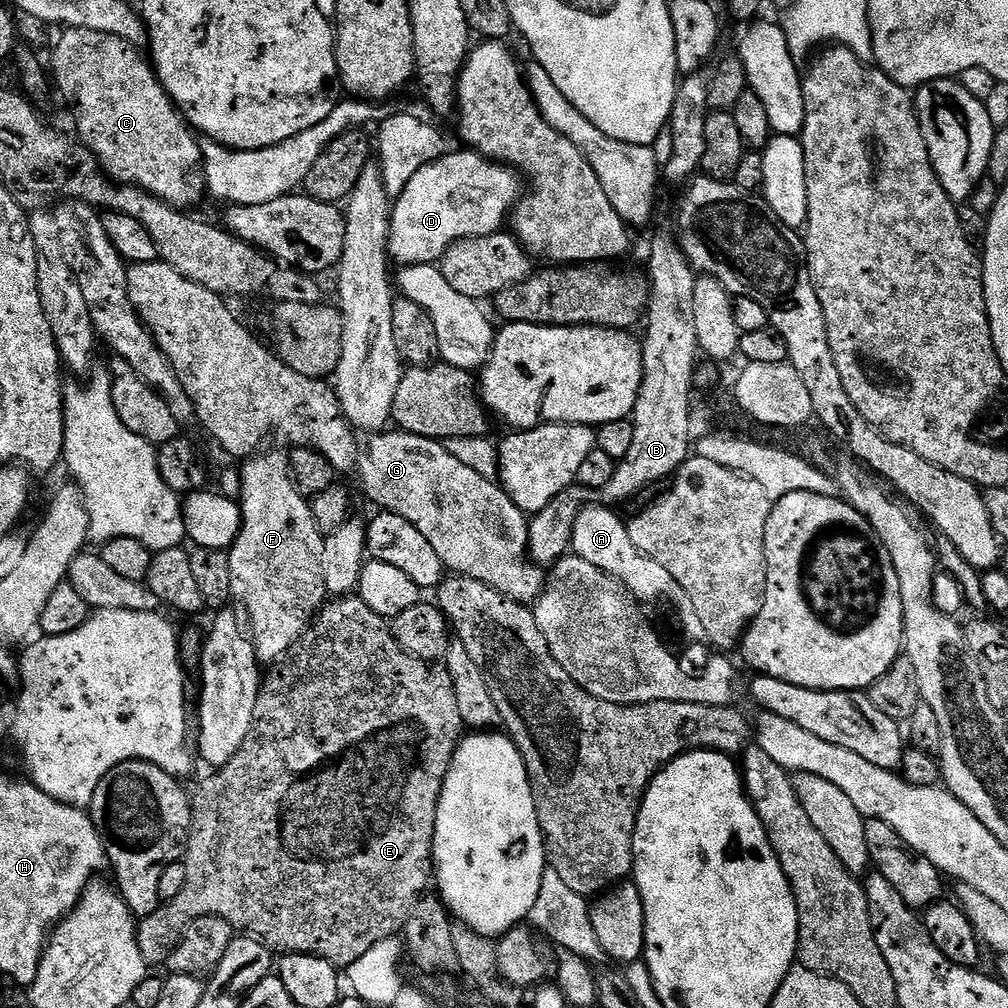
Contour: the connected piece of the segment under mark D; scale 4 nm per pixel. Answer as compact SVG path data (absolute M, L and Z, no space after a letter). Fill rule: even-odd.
M463 150L464 152L452 152L440 156L436 160L432 160L426 166L422 166L422 170L418 170L418 174L414 174L414 178L410 178L410 182L406 182L406 190L401 196L395 197L392 207L392 221L389 226L388 254L393 261L397 260L397 265L407 266L410 264L436 264L446 254L446 250L456 240L465 240L471 236L489 236L495 232L501 231L505 227L506 221L509 219L510 213L515 209L517 200L522 195L520 183L521 177L517 175L513 169L497 164L494 160L487 160L485 156L481 156L478 152L471 150Z

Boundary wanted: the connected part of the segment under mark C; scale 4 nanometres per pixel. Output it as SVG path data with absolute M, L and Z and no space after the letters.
M64 28L63 31L61 31L61 36L57 38L56 45L52 48L52 64L50 60L50 76L51 79L54 81L54 88L56 91L56 88L58 91L61 92L62 95L65 96L66 99L69 100L70 103L72 103L72 108L74 111L76 111L76 132L75 135L78 137L79 143L83 145L83 147L86 147L90 149L90 151L95 154L97 162L99 162L100 167L103 168L105 176L108 177L109 180L115 182L116 184L131 184L134 188L141 188L142 191L148 192L152 196L156 196L158 199L164 201L166 204L172 205L174 208L179 208L181 210L192 210L192 207L195 206L196 203L199 202L200 199L205 199L206 196L206 185L204 182L204 177L202 175L202 146L201 143L198 141L196 142L197 137L194 135L193 129L190 127L187 120L184 119L183 116L180 115L177 107L175 104L173 104L172 100L168 97L167 92L164 91L164 87L160 85L160 80L158 77L156 77L156 73L149 61L147 59L144 60L142 57L140 57L141 49L137 47L137 45L134 44L128 44L125 40L122 38L118 38L114 34L102 34L98 30L78 30L77 28Z

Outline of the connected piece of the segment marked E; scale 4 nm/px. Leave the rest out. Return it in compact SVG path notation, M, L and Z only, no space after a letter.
M349 594L325 603L312 623L304 629L303 634L300 636L300 641L296 643L291 655L279 666L273 667L269 672L272 673L270 673L269 676L267 673L267 675L263 677L260 686L260 697L256 703L256 709L254 710L254 723L250 726L250 734L246 734L246 742L242 742L242 746L238 746L238 754L234 754L234 758L230 758L230 762L226 762L226 766L215 769L215 771L211 773L212 777L210 777L209 780L202 781L200 789L196 792L196 796L194 792L194 795L191 797L192 830L188 833L188 847L185 848L182 857L182 863L186 866L186 886L182 886L182 894L178 894L178 898L161 903L160 908L154 910L154 914L143 917L136 925L138 950L142 950L142 958L149 966L156 966L156 964L160 964L160 966L167 965L168 956L176 949L176 943L180 941L185 928L187 928L193 920L197 920L203 916L217 916L226 922L230 922L230 926L237 933L247 934L251 936L253 940L260 940L268 948L272 949L273 953L321 956L322 959L329 960L331 964L347 966L356 962L358 958L362 958L362 956L366 954L367 951L370 951L380 940L395 937L397 933L403 929L404 920L410 914L410 910L416 905L416 901L429 891L430 885L433 883L434 865L432 863L432 851L434 850L434 830L438 822L438 802L442 794L444 779L450 770L452 759L456 753L456 747L460 745L461 739L466 732L462 714L458 714L458 702L454 698L454 684L447 668L436 662L419 660L418 657L410 655L406 650L402 650L400 643L392 636L389 621L374 610L370 610L370 606L366 606L366 602L360 599L359 595Z

